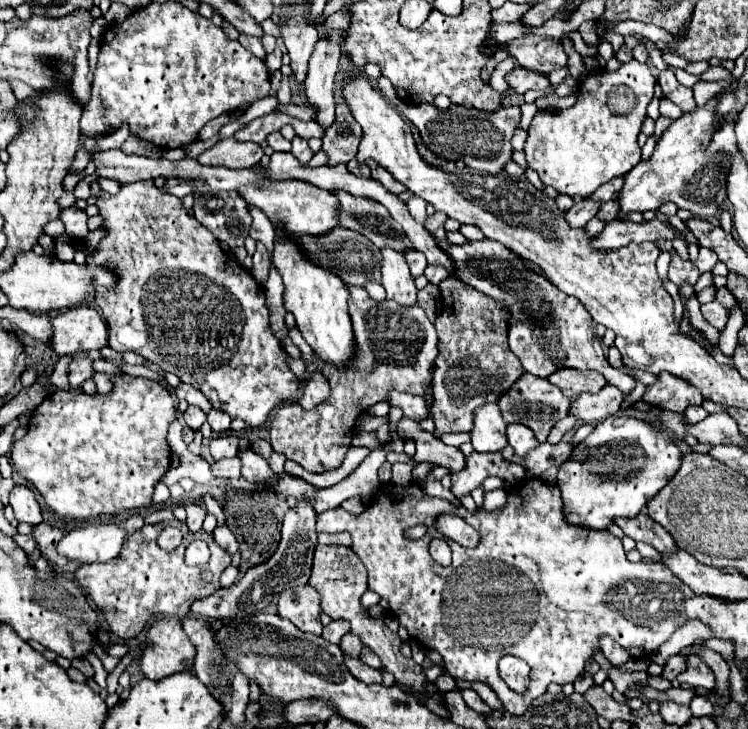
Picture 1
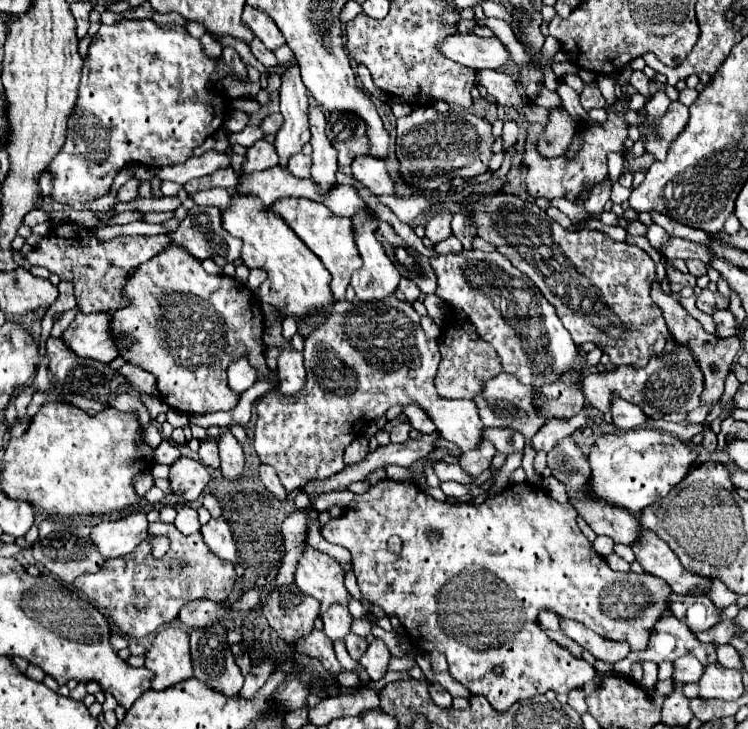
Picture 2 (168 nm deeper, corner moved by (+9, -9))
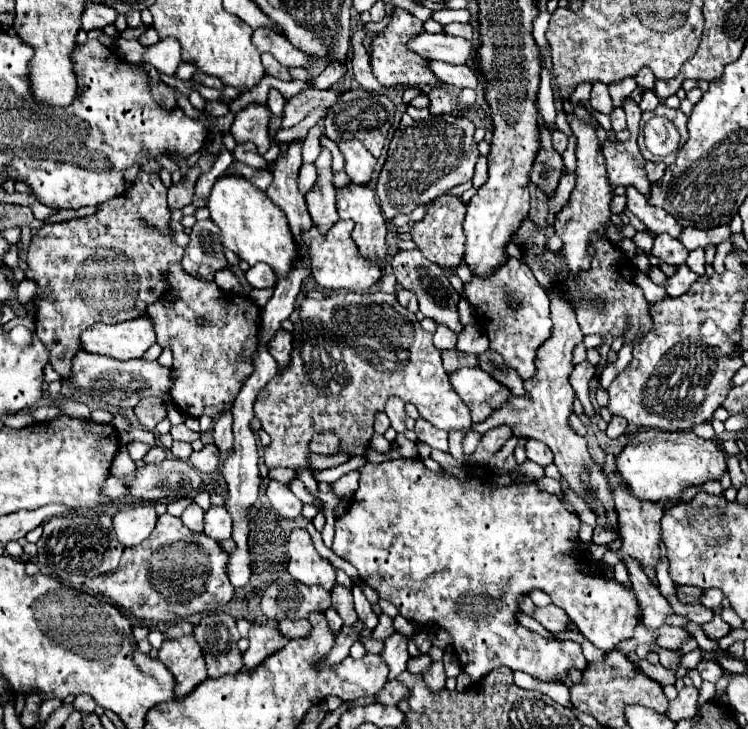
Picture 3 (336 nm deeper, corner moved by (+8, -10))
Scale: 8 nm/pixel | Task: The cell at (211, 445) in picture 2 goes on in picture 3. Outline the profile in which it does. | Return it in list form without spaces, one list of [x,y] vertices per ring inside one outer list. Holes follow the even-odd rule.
[[[206,444],[200,452],[192,452],[190,464],[192,464],[196,470],[200,470],[200,472],[210,474],[210,472],[214,472],[214,470],[218,468],[218,464],[220,464],[220,452],[218,452],[218,448],[216,448],[214,444]]]

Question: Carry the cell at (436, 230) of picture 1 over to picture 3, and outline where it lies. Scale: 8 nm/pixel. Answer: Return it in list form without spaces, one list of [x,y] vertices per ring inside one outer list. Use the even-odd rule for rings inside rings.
[[[440,196],[434,200],[432,208],[424,216],[422,222],[412,226],[412,240],[418,244],[418,250],[438,266],[458,266],[464,256],[464,232],[462,232],[462,216],[466,214],[466,206],[458,200],[458,196]]]

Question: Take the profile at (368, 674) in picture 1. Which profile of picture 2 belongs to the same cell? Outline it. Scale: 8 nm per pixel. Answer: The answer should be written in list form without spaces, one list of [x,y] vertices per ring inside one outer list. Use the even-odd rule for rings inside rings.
[[[315,629],[309,635],[303,635],[299,641],[291,643],[291,647],[297,647],[297,651],[301,651],[303,655],[319,659],[323,663],[323,667],[331,673],[341,671],[341,665],[335,657],[335,651],[333,651],[333,643],[329,643],[329,639],[325,639],[323,631]]]

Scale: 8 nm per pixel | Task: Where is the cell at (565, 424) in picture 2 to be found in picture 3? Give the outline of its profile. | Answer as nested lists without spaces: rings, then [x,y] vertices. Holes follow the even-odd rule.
[[[534,438],[526,440],[526,456],[528,456],[528,460],[532,460],[540,466],[548,466],[552,462],[550,448],[546,444],[542,444],[540,440],[534,440]]]

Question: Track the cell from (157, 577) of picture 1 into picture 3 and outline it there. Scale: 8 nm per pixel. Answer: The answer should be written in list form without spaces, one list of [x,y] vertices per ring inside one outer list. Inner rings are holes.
[[[162,514],[146,542],[126,548],[114,572],[88,578],[84,588],[138,620],[166,624],[228,604],[234,596],[234,588],[228,580],[226,564],[228,554],[218,542],[210,540],[206,534],[190,532],[180,518]]]

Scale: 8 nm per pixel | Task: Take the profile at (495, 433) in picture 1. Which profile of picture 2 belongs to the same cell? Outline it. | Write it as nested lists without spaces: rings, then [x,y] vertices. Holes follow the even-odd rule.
[[[389,295],[389,299],[373,299],[373,303],[365,303],[361,299],[353,299],[353,301],[347,301],[347,299],[339,299],[331,305],[329,309],[329,315],[317,323],[317,327],[307,335],[305,339],[305,349],[303,349],[303,363],[305,363],[305,371],[307,371],[307,383],[305,387],[301,389],[301,393],[297,395],[281,395],[279,389],[273,389],[269,393],[265,393],[263,397],[257,399],[255,407],[257,407],[257,425],[255,425],[255,437],[253,437],[253,445],[255,445],[255,451],[259,455],[259,461],[265,463],[265,465],[271,465],[275,467],[281,483],[285,485],[287,491],[295,491],[299,487],[303,487],[307,481],[311,479],[325,479],[329,475],[335,475],[335,473],[341,471],[345,467],[343,460],[336,461],[338,457],[343,459],[343,453],[347,446],[358,436],[358,432],[362,428],[363,423],[371,423],[375,421],[377,417],[383,417],[385,411],[391,407],[391,405],[419,405],[429,417],[431,421],[437,425],[437,431],[441,433],[441,437],[445,437],[447,441],[459,445],[463,451],[471,451],[475,449],[481,441],[483,441],[483,423],[479,419],[479,413],[477,413],[477,407],[475,407],[475,401],[471,399],[441,399],[435,391],[435,385],[433,385],[433,379],[435,379],[435,373],[437,373],[437,367],[439,367],[439,361],[441,361],[441,353],[439,353],[439,345],[437,341],[431,341],[427,339],[425,331],[421,329],[421,317],[417,315],[417,311],[407,303],[407,301],[401,301],[397,295]]]

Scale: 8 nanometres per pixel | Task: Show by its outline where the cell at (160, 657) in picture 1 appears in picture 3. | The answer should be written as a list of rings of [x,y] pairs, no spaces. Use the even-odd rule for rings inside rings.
[[[194,636],[164,640],[162,648],[158,650],[158,660],[164,662],[164,666],[174,674],[176,698],[188,696],[196,684],[208,678],[204,658]]]

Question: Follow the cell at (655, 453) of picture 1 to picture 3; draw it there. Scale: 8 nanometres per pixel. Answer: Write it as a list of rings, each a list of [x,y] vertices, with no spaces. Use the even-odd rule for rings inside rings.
[[[658,432],[656,438],[640,444],[628,444],[614,460],[616,474],[626,482],[626,488],[638,500],[664,502],[678,500],[690,486],[700,486],[708,480],[720,480],[726,470],[724,454],[718,444],[704,440],[694,432]]]

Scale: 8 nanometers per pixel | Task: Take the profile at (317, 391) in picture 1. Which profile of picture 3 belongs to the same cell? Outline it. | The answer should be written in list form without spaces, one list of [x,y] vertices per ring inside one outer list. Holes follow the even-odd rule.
[[[282,328],[282,332],[278,332],[278,336],[274,336],[270,342],[270,354],[276,358],[278,370],[284,370],[292,358],[292,334]]]

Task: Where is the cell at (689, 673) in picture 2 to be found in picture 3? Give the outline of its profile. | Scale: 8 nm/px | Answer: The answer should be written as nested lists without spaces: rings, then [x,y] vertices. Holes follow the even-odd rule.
[[[700,662],[696,670],[700,672],[702,680],[708,680],[708,682],[718,682],[718,678],[722,676],[722,666],[714,662]]]

